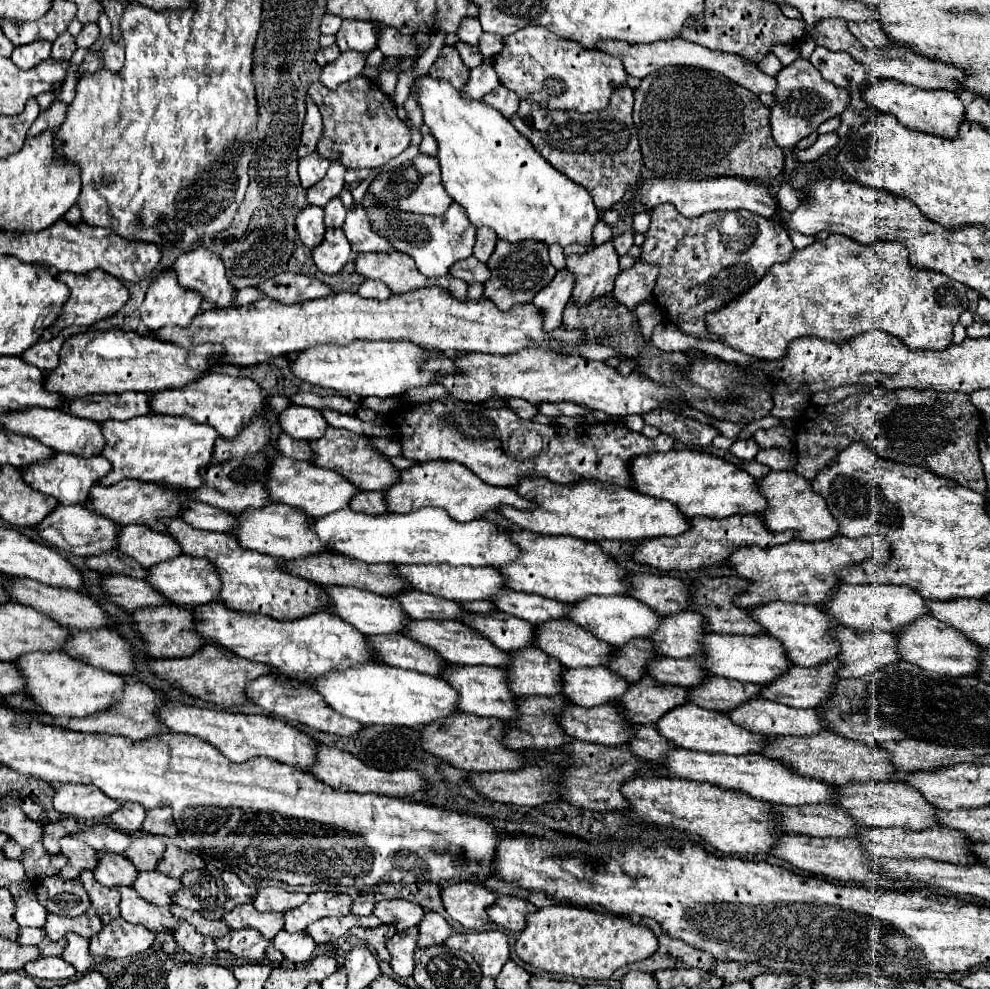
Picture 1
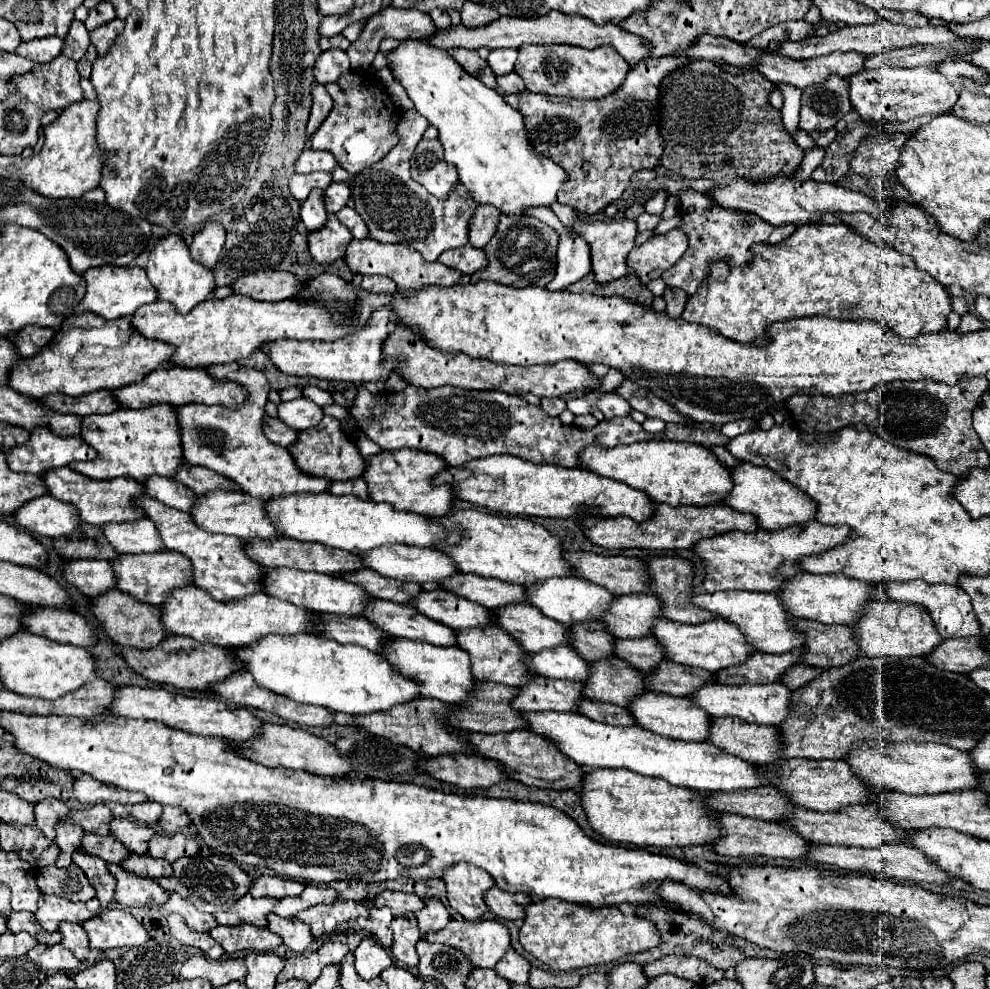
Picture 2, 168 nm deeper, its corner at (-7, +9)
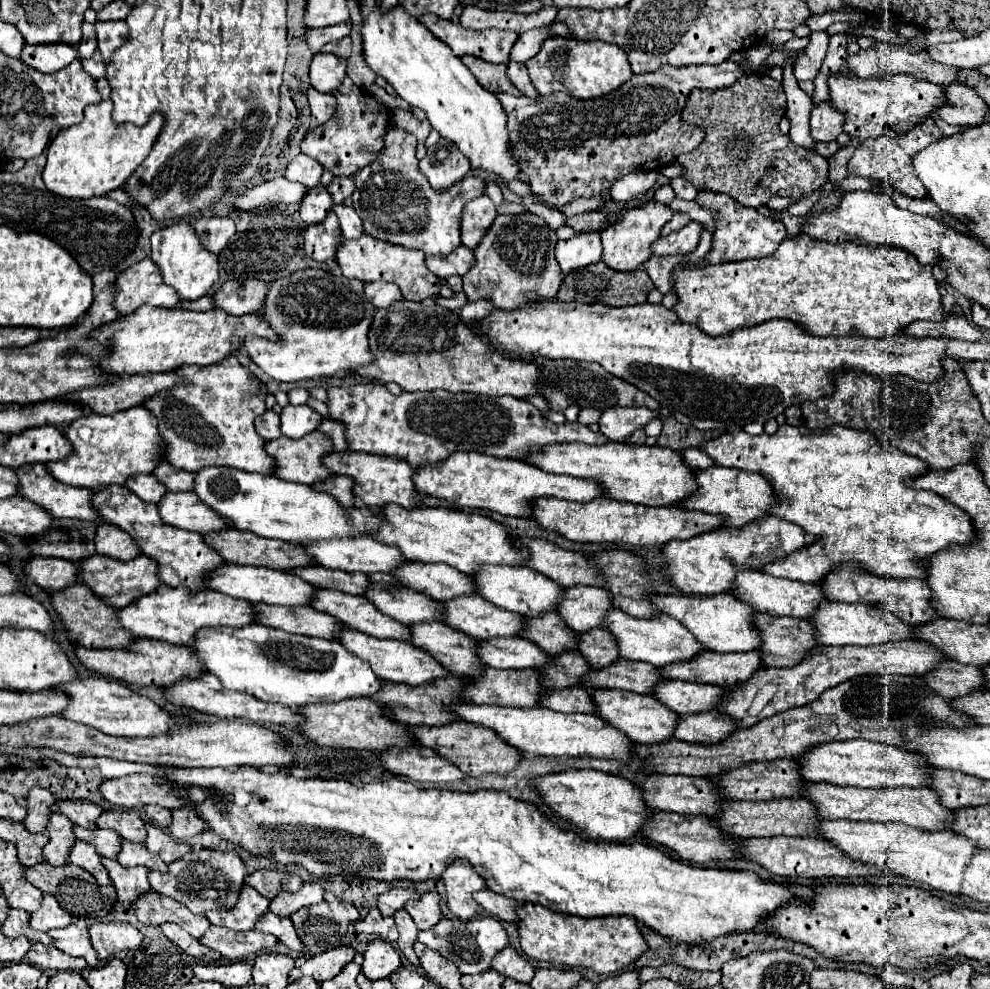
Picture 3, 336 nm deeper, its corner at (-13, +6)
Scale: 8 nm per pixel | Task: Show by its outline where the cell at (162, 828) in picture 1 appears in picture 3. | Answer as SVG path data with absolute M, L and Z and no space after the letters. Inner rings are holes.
M180 808L180 810L172 812L170 832L174 838L186 840L186 838L200 834L200 832L206 832L206 830L208 830L206 822L196 814L194 808Z

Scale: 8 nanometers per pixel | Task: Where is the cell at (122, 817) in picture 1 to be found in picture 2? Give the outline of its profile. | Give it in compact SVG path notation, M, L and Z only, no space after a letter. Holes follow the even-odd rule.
M144 801L144 803L132 805L132 809L130 809L130 815L134 819L138 819L140 823L148 823L148 825L156 823L160 813L162 813L162 805L154 803L154 801Z

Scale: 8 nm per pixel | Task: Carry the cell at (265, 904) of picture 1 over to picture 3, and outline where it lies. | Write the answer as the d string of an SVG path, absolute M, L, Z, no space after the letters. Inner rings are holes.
M256 870L246 876L246 884L256 888L264 898L272 900L278 890L296 892L302 886L302 878L296 872L280 872L280 870Z

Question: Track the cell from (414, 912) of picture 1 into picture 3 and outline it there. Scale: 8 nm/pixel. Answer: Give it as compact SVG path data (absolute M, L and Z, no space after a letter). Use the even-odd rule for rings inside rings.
M392 888L378 896L378 910L382 916L392 916L396 910L404 908L408 900L416 900L420 894L414 888Z

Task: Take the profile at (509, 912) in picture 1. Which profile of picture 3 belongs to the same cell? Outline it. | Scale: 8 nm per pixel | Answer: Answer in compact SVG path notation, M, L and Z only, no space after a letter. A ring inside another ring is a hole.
M484 888L484 890L478 890L474 894L474 900L490 914L490 916L496 916L504 922L518 922L518 916L516 916L516 908L520 906L518 900L512 900L512 898L506 898L502 894L494 894L492 890Z

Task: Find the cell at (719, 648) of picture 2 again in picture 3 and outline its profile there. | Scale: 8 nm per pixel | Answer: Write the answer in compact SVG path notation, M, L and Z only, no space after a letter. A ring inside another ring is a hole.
M610 608L606 612L604 630L608 630L614 636L620 658L636 660L636 662L650 662L652 666L666 666L672 662L690 660L692 656L704 650L680 622L664 614L658 614L654 618L632 618L624 614L622 610Z

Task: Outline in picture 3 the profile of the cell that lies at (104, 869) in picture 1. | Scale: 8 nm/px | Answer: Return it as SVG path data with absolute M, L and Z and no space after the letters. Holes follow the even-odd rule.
M74 826L74 836L78 840L94 844L94 848L100 856L116 858L118 852L120 852L120 840L122 838L114 830L102 830L102 828L86 830L86 828L80 828L80 826Z

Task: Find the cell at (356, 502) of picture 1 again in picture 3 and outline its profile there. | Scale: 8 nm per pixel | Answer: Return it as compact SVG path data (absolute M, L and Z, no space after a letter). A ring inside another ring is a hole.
M330 476L330 478L326 478L326 482L318 482L318 486L312 486L312 488L320 490L320 492L328 492L340 504L350 508L350 506L354 506L352 486L354 486L354 480L350 480L346 476Z

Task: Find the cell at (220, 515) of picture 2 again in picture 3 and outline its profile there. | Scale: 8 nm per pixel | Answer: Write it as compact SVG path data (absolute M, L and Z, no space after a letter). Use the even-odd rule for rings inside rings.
M166 492L166 498L158 502L158 514L162 522L178 526L182 530L208 534L228 528L214 510L198 502L194 492Z

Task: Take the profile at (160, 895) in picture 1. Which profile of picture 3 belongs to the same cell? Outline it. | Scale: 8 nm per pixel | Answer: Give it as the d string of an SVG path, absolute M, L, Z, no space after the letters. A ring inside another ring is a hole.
M122 840L120 854L116 856L116 860L122 862L122 866L146 866L148 870L158 870L158 872L168 870L168 866L162 862L162 858L158 858L158 854L148 852L142 842Z

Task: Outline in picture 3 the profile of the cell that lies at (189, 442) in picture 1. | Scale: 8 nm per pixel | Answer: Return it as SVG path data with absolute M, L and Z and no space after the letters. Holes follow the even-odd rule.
M134 406L110 416L86 414L76 418L66 430L66 440L72 446L70 458L62 458L62 462L46 462L46 470L68 486L84 486L90 490L102 490L112 484L124 486L124 480L134 474L152 474L162 460L164 446L156 418L144 406Z

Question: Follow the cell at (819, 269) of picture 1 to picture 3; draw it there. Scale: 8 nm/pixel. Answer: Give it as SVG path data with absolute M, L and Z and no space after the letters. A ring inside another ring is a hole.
M808 234L786 238L772 256L724 264L706 264L698 268L676 266L670 274L672 292L678 296L674 312L682 322L700 326L710 336L730 334L736 328L756 326L772 318L794 320L814 336L866 336L888 338L898 334L910 322L944 318L938 282L930 266L920 266L914 254L896 246L862 246L862 244L832 244L814 240Z

